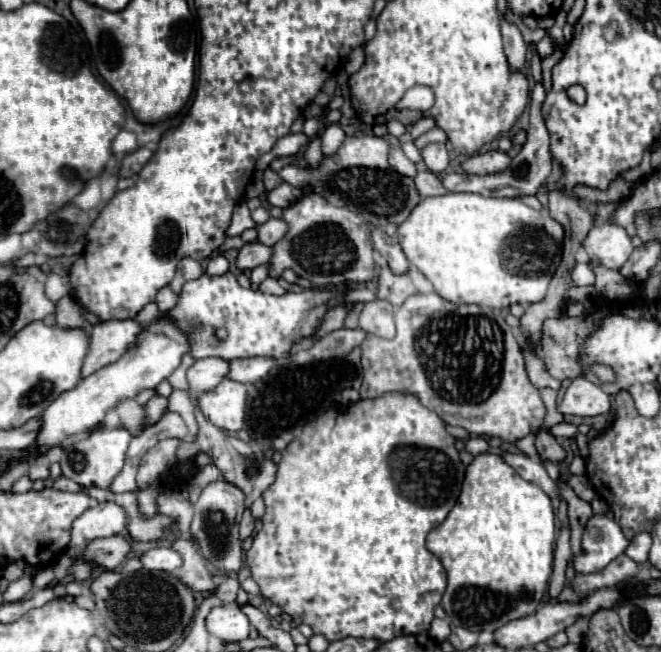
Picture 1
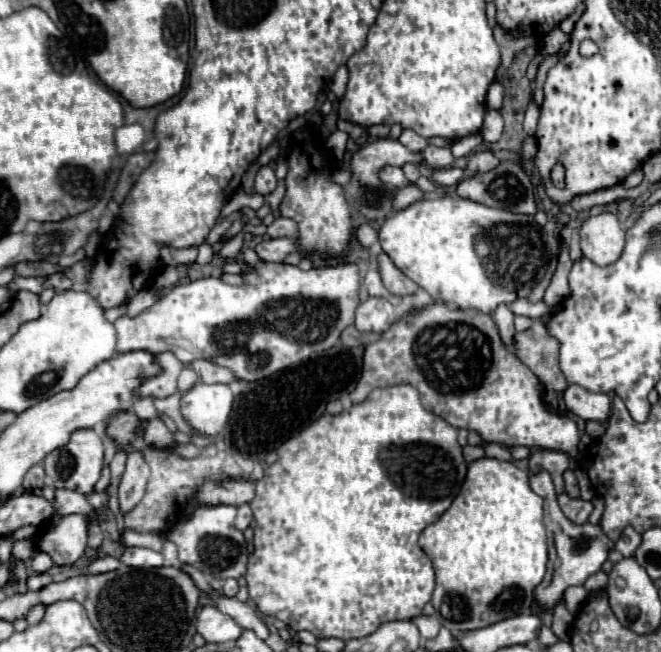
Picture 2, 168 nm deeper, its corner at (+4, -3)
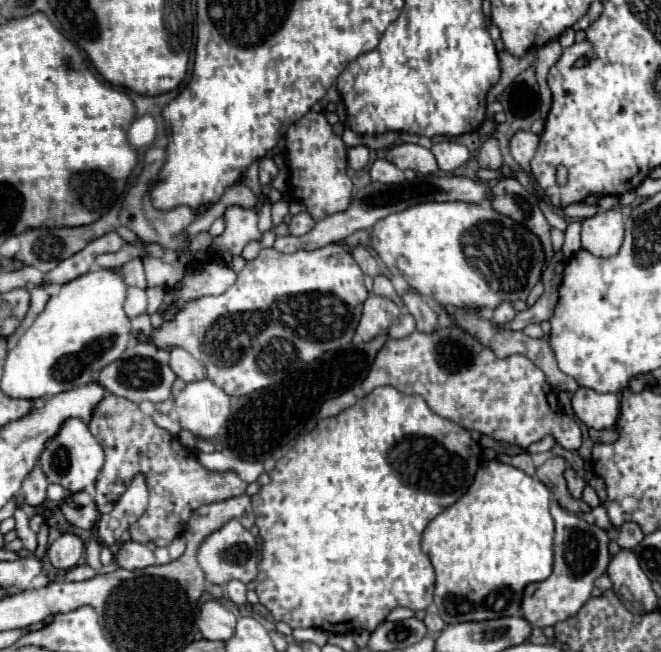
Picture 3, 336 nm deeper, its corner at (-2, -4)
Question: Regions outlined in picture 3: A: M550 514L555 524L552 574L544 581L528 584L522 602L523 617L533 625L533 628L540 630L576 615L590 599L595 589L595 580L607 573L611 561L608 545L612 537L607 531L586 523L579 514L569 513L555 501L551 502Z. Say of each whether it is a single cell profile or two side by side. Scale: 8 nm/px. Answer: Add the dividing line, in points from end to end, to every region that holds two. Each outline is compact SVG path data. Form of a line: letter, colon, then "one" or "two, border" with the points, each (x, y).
A: one

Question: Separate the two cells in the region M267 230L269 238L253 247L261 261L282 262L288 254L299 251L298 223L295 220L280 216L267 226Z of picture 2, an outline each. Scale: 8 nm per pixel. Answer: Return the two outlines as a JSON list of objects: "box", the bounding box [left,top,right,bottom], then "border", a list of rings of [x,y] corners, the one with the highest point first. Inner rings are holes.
[{"box":[267,216,298,239],"border":[[[285,216],[276,218],[270,226],[267,226],[267,236],[269,239],[284,238],[284,237],[297,237],[298,223]]]},{"box":[253,237,299,262],"border":[[[297,237],[264,239],[253,250],[261,261],[282,262],[288,254],[299,251]]]}]

